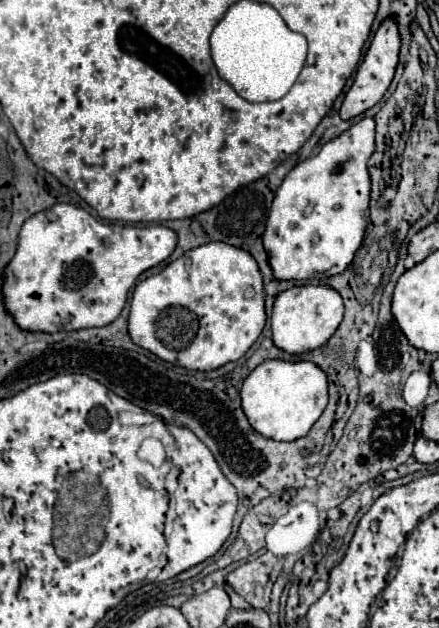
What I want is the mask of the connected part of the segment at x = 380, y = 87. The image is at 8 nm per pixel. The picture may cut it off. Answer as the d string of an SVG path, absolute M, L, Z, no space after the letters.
M388 19L380 25L380 29L376 31L372 43L370 43L370 49L364 57L364 61L360 63L358 71L356 71L356 77L354 77L354 83L352 87L348 89L346 97L344 97L344 103L340 107L340 119L352 119L360 113L364 113L366 109L374 107L386 93L392 77L394 77L394 71L396 71L396 65L398 65L398 51L400 51L400 35L398 35L398 29L396 29L396 23L394 19Z

